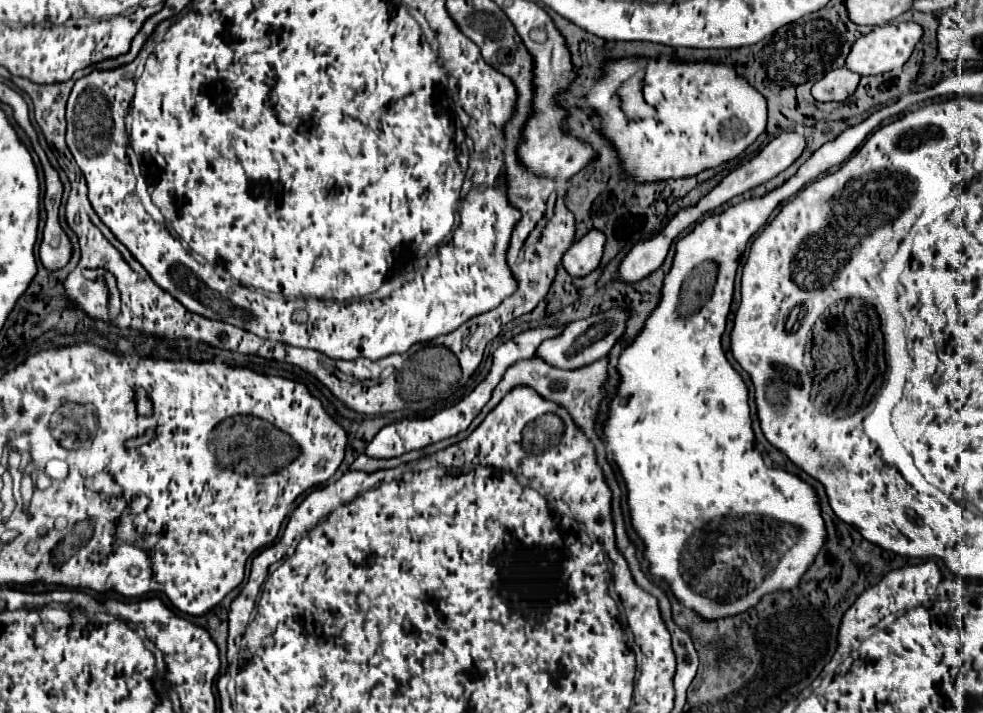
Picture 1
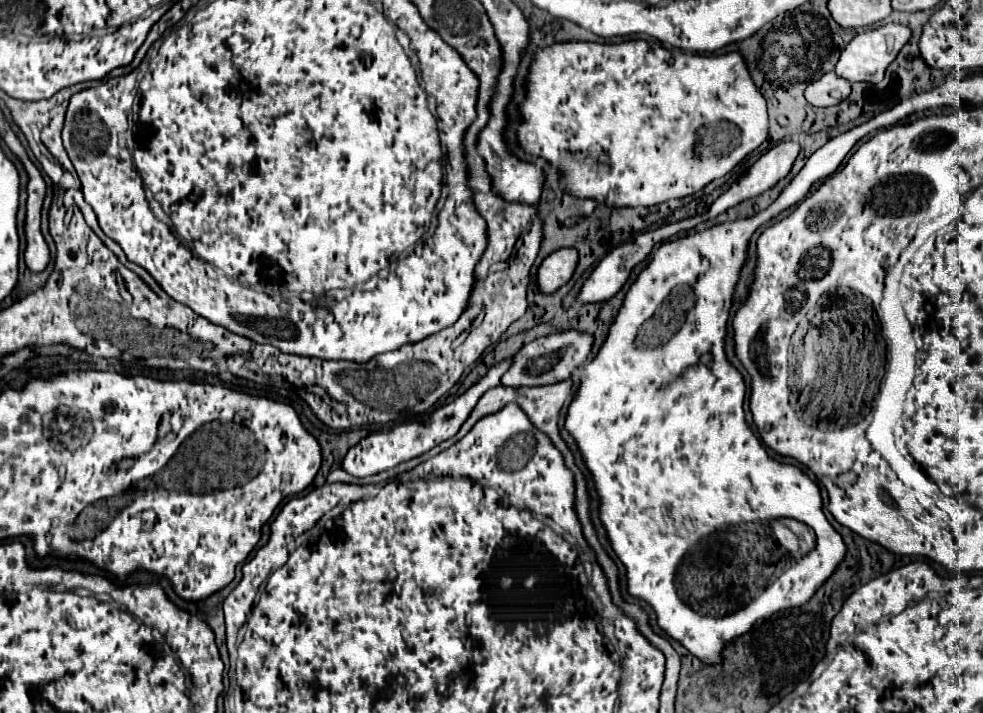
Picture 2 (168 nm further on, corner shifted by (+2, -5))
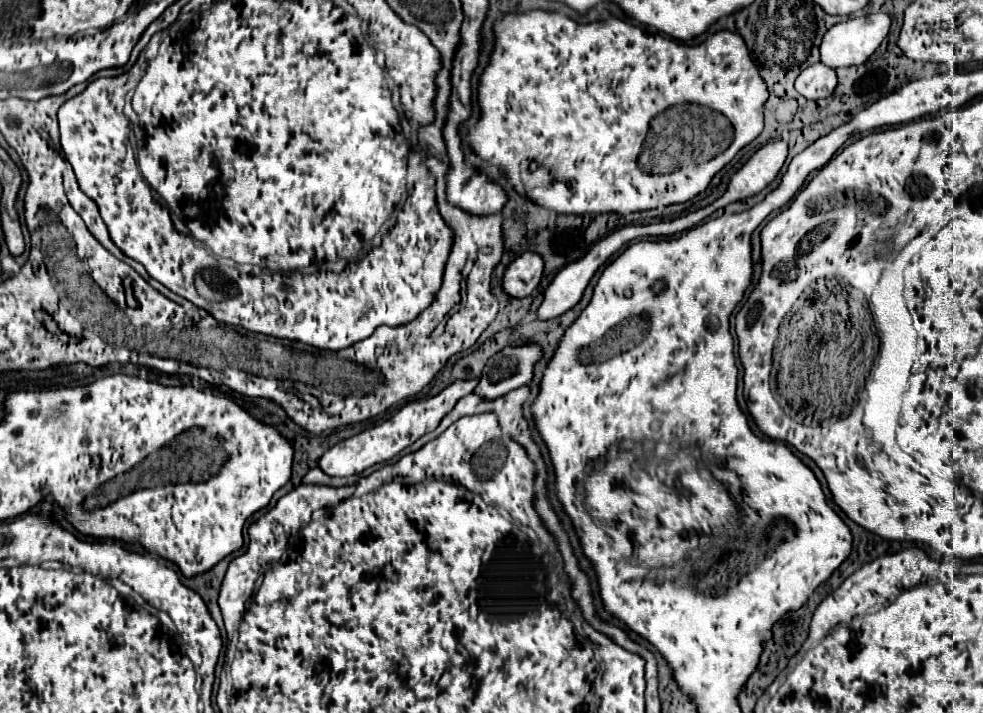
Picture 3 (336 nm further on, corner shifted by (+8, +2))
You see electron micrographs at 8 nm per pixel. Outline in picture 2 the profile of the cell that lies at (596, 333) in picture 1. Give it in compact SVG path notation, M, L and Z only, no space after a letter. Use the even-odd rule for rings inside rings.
M563 331L563 333L539 337L529 345L523 345L519 353L513 355L511 367L503 375L501 383L503 387L541 387L541 385L565 381L569 379L571 371L589 357L591 347L593 347L593 337L579 331Z

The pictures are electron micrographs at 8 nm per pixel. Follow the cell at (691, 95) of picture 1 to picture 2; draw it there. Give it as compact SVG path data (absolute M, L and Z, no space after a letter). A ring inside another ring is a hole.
M629 39L623 43L591 43L591 41L565 41L565 43L553 43L547 47L539 47L533 55L533 61L529 65L529 75L525 83L525 97L519 103L519 115L521 123L515 131L515 139L519 147L531 155L531 157L541 157L549 161L551 165L557 167L561 173L561 189L567 191L569 195L579 195L581 199L595 199L599 201L601 197L605 199L607 207L653 207L671 199L681 199L687 195L693 195L701 191L707 183L713 179L721 179L727 175L745 155L755 151L765 139L767 139L767 103L763 95L759 95L759 89L755 87L747 63L743 63L743 57L735 51L725 53L725 55L695 55L679 49L667 49L659 45L659 41L647 41L647 39ZM715 119L731 119L741 131L743 131L743 143L731 151L731 155L723 159L699 159L693 151L695 147L695 131L703 123L715 123Z

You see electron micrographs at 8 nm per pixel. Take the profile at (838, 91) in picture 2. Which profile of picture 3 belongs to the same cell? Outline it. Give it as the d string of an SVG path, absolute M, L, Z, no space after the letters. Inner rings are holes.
M823 62L813 64L805 72L799 74L795 80L795 88L799 94L803 94L807 100L819 100L833 94L837 86L837 74L833 68L825 66Z

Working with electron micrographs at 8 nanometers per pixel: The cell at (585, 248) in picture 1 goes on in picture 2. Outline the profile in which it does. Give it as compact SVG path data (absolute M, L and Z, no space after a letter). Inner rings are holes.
M559 249L545 257L537 269L537 287L541 293L553 293L561 285L565 285L577 265L575 249Z

